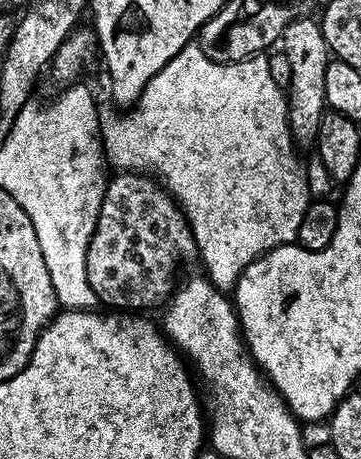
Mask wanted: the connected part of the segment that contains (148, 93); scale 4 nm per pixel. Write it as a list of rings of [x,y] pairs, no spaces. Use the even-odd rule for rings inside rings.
[[[196,42],[187,44],[143,89],[143,93],[132,104],[126,115],[112,115],[111,112],[102,110],[101,116],[101,145],[105,149],[105,162],[110,168],[120,169],[125,173],[148,173],[150,176],[159,177],[166,191],[177,200],[177,206],[185,212],[189,221],[189,228],[193,231],[193,240],[197,242],[197,255],[205,266],[204,274],[210,283],[222,293],[232,292],[237,286],[237,279],[247,265],[257,256],[265,252],[282,247],[285,243],[296,243],[299,233],[299,221],[303,221],[303,213],[307,213],[311,202],[309,186],[305,180],[305,167],[297,160],[298,148],[295,146],[292,135],[289,134],[289,112],[287,110],[286,92],[275,85],[271,77],[268,58],[264,54],[252,55],[250,59],[240,59],[238,63],[216,63],[203,53],[203,49]]]

